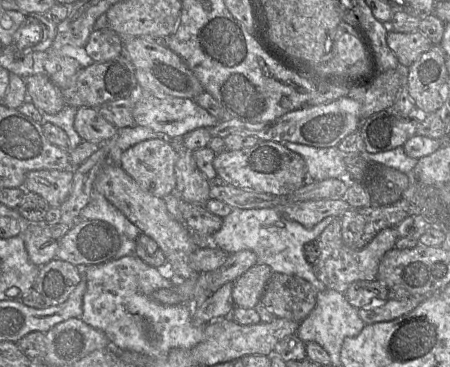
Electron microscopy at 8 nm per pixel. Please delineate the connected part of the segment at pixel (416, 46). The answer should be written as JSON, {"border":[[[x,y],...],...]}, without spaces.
{"border":[[[391,30],[387,33],[386,40],[401,69],[407,69],[433,46],[430,39],[419,30],[410,33]]]}

